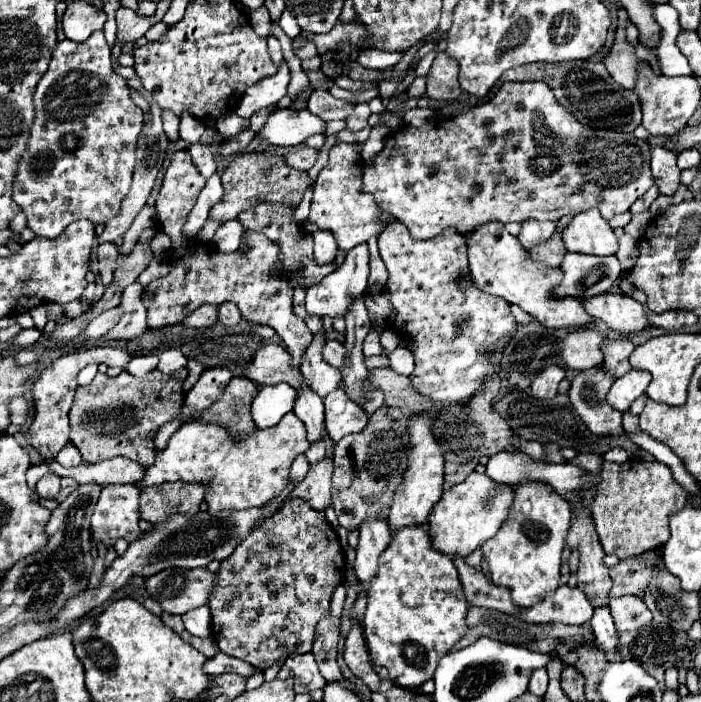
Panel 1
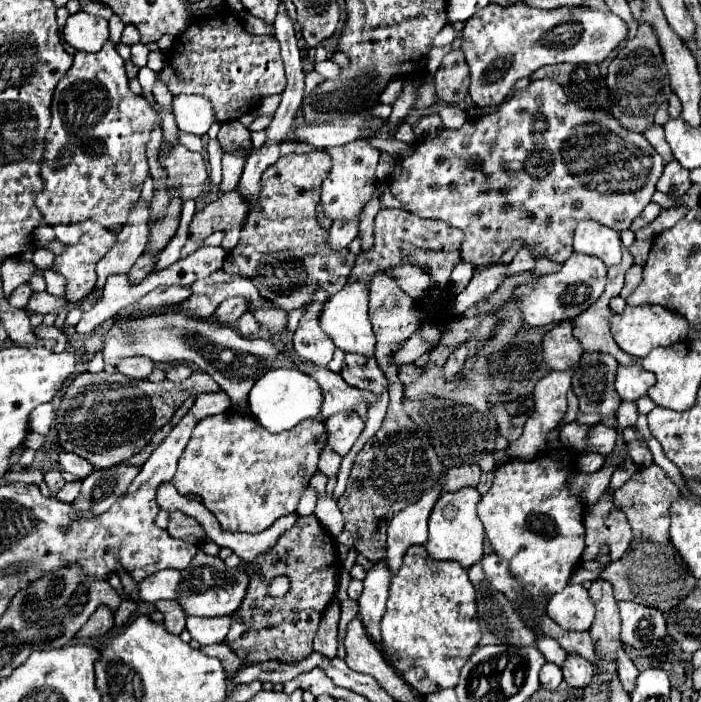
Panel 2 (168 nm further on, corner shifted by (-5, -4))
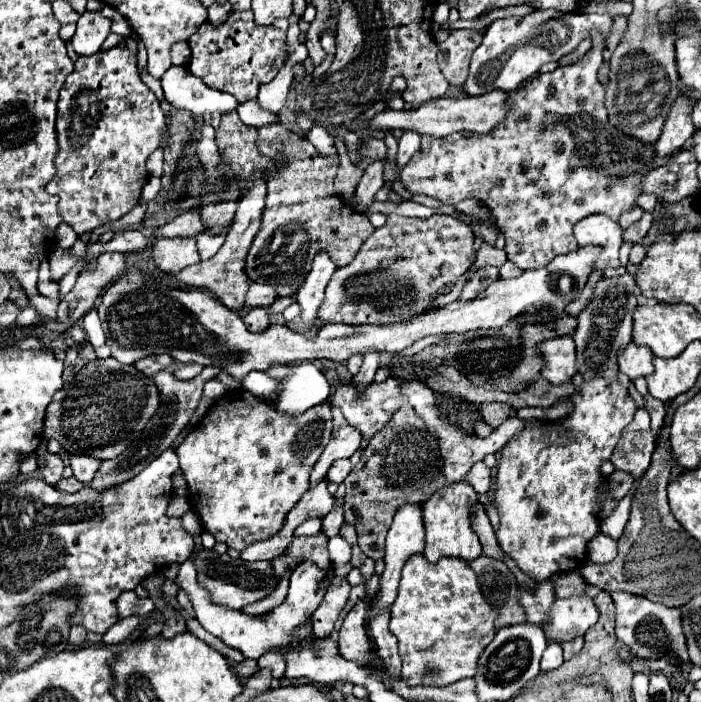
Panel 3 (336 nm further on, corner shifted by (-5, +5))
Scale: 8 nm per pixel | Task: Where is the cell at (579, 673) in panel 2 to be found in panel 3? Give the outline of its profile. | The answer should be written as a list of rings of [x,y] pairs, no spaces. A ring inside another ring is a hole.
[[[576,637],[576,641],[566,641],[566,643],[562,643],[564,659],[572,659],[574,655],[578,655],[578,653],[582,651],[582,645],[584,645],[584,639],[582,639],[582,637]]]

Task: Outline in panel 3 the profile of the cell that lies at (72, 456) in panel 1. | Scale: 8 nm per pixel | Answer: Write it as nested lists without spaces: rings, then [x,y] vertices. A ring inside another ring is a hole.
[[[70,455],[70,467],[74,471],[74,477],[82,483],[88,483],[92,481],[94,473],[98,471],[98,465],[100,461],[94,459],[94,457],[88,457],[88,455]]]

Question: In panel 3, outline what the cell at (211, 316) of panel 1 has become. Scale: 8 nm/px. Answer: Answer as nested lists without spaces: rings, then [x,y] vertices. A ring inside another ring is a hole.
[[[252,283],[246,297],[246,307],[268,307],[276,299],[276,289],[272,285]]]

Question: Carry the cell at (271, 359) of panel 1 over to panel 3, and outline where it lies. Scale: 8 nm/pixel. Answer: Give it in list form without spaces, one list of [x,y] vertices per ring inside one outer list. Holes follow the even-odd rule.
[[[388,377],[386,381],[382,381],[382,383],[372,383],[372,385],[368,385],[368,389],[364,389],[364,397],[360,397],[360,393],[356,393],[356,387],[352,385],[352,379],[350,381],[342,381],[342,383],[338,383],[336,385],[336,391],[334,391],[334,395],[332,395],[332,399],[330,399],[330,405],[332,407],[340,407],[342,409],[342,415],[346,417],[346,421],[350,423],[350,425],[354,425],[356,429],[360,429],[360,433],[364,435],[364,443],[362,443],[362,447],[366,447],[368,445],[368,439],[374,435],[374,433],[378,433],[388,421],[390,421],[390,417],[392,417],[392,413],[396,411],[396,409],[400,409],[400,405],[406,405],[408,403],[408,399],[400,393],[400,389],[398,389],[398,381],[394,379],[394,377]]]

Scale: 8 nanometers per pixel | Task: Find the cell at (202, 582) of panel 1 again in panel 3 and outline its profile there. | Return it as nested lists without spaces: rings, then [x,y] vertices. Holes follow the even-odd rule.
[[[200,549],[194,555],[194,567],[198,571],[198,583],[202,589],[210,593],[214,605],[222,605],[228,609],[242,609],[248,603],[264,599],[278,585],[278,579],[268,565],[268,561],[242,561],[232,559],[228,553],[218,555],[214,549]]]

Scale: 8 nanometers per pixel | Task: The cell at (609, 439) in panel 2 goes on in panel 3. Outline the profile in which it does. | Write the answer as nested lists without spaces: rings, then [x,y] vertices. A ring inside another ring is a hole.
[[[596,377],[582,385],[580,391],[572,395],[574,409],[568,417],[550,421],[544,429],[534,429],[528,425],[522,433],[512,437],[502,449],[498,463],[498,473],[494,477],[494,507],[500,515],[500,527],[496,531],[502,551],[516,561],[522,573],[534,581],[550,579],[556,573],[576,571],[586,561],[586,543],[600,531],[598,519],[594,515],[598,487],[604,481],[600,473],[600,463],[610,459],[622,429],[632,421],[636,413],[636,403],[628,391],[616,381],[612,385]]]

